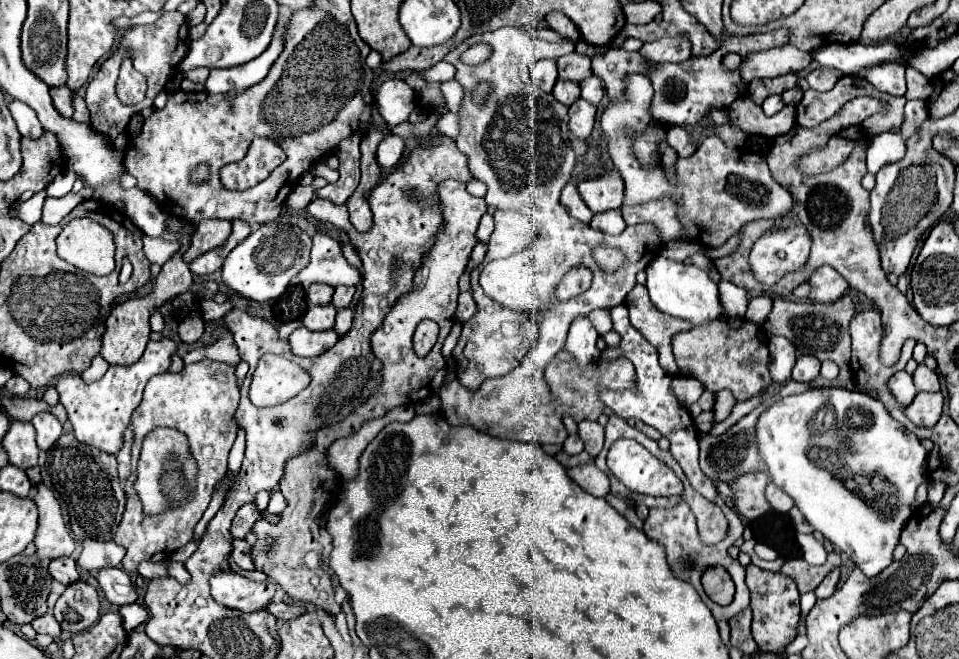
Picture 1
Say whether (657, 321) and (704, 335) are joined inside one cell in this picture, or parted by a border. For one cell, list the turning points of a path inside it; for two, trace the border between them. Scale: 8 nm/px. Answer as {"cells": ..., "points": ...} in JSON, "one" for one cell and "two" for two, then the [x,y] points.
{"cells":"two","points":[[682,375],[680,373],[679,367],[677,366],[677,363],[675,362],[671,340],[672,337],[675,336],[675,334],[690,330],[692,327]]}

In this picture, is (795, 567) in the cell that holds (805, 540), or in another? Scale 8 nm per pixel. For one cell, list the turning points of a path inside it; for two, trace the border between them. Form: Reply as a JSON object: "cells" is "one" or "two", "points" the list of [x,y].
{"cells":"two","points":[[800,556],[802,559],[805,559],[810,565],[821,566],[825,564],[826,559],[828,557],[828,553]]}

